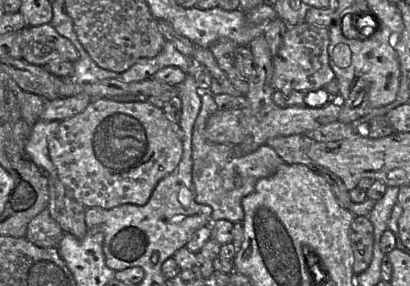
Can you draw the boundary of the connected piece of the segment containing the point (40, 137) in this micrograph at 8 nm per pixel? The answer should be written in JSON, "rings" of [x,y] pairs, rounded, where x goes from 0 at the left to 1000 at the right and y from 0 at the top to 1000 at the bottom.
{"rings":[[[95,420],[61,500],[61,528],[71,552],[102,591],[115,619],[127,622],[139,622],[139,594],[120,549],[117,500],[144,430],[141,423]]]}

